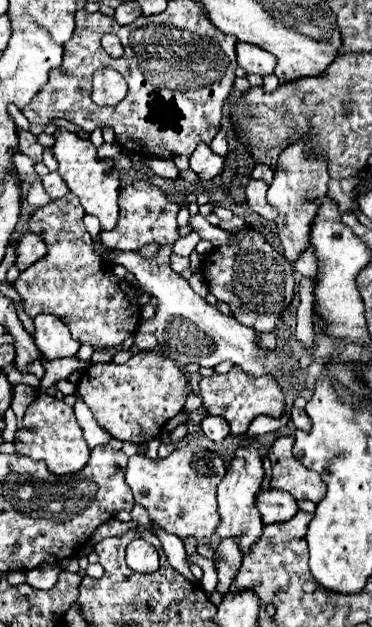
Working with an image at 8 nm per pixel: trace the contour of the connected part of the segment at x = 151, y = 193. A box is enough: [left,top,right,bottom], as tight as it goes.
[100,181,180,251]

